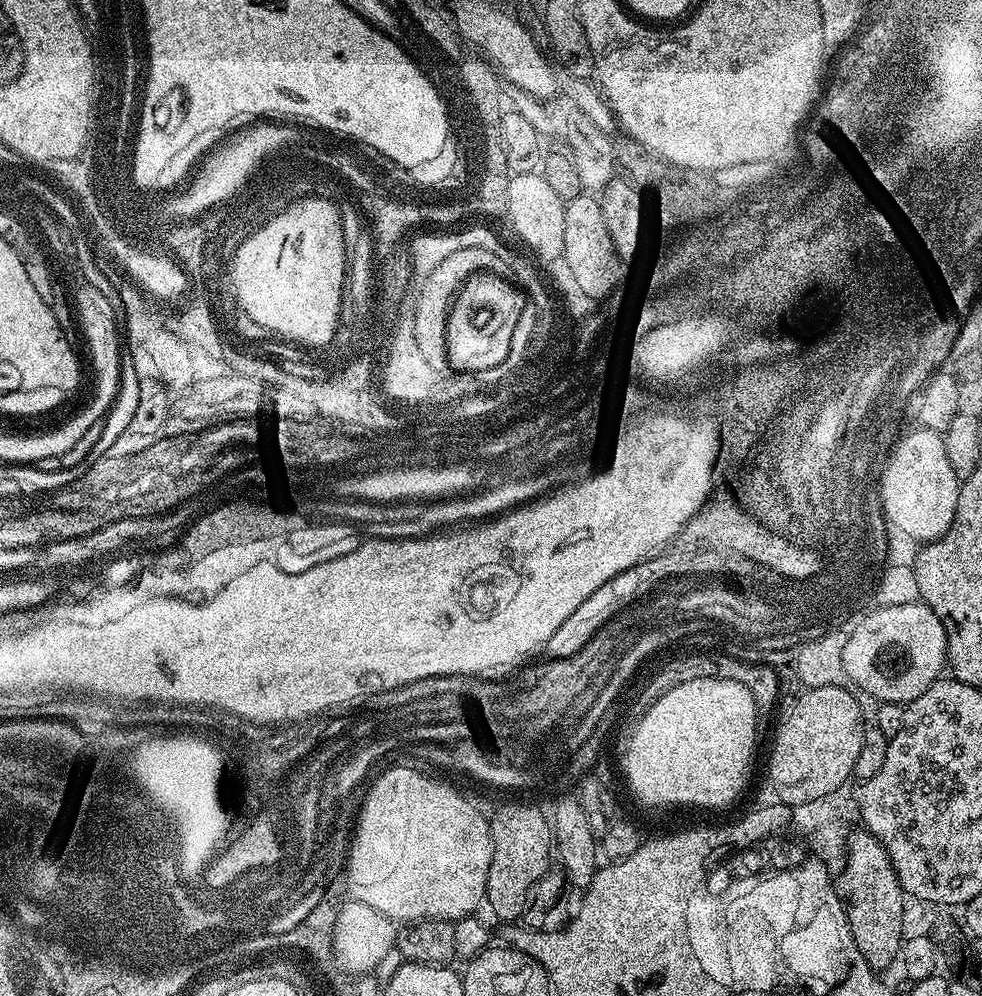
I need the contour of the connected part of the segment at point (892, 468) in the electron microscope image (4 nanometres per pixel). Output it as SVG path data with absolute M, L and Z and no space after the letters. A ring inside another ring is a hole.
M917 427L909 436L901 435L892 449L891 456L878 481L880 500L887 523L904 536L919 542L941 540L950 530L951 519L940 520L940 468L942 472L942 436L934 430Z

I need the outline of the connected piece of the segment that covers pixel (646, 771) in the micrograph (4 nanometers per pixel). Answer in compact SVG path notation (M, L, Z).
M701 676L696 682L684 684L684 688L671 692L670 696L665 696L664 700L653 708L651 715L644 720L644 724L637 732L636 740L633 740L632 750L628 756L628 772L631 772L632 784L635 785L636 792L645 800L679 800L683 806L693 804L696 808L720 808L723 804L730 803L747 786L748 775L752 772L752 755L756 752L756 720L758 721L758 713L754 706L754 698L745 684L733 680L720 680L717 676Z

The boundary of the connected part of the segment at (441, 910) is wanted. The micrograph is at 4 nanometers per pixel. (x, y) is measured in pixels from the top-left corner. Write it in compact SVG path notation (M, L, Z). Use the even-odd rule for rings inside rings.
M394 771L386 774L378 786L372 792L371 800L366 806L362 826L360 826L360 838L354 848L352 856L352 866L349 870L350 892L353 899L363 905L371 906L386 917L390 917L394 922L406 922L412 924L424 919L460 921L463 918L471 917L476 908L485 901L488 890L489 870L493 860L493 836L491 821L484 816L479 808L456 789L444 783L444 780L428 781L420 779L420 776L413 775L413 772Z

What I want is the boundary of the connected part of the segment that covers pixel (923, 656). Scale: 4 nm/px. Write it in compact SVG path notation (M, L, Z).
M917 600L912 603L906 604L896 604L896 605L888 605L881 606L879 605L872 612L867 619L863 619L858 626L853 630L849 631L847 635L846 646L843 647L843 662L845 663L845 669L847 672L847 676L849 681L855 685L857 684L857 689L860 692L866 692L870 694L874 694L876 700L881 703L891 703L891 704L907 704L912 701L914 698L918 698L921 694L925 693L926 690L929 689L930 685L935 684L936 681L941 677L941 670L945 669L947 665L947 649L948 649L948 638L945 634L945 627L942 626L941 620L938 618L936 614L934 614L931 607L925 604L923 601Z

